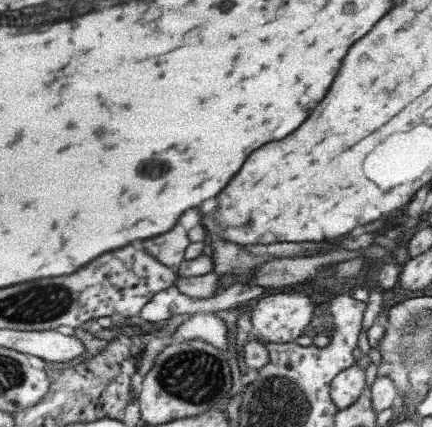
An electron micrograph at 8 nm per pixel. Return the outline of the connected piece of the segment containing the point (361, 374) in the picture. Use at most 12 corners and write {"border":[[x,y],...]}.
{"border":[[353,365],[330,383],[330,400],[341,410],[365,387],[365,371]]}

